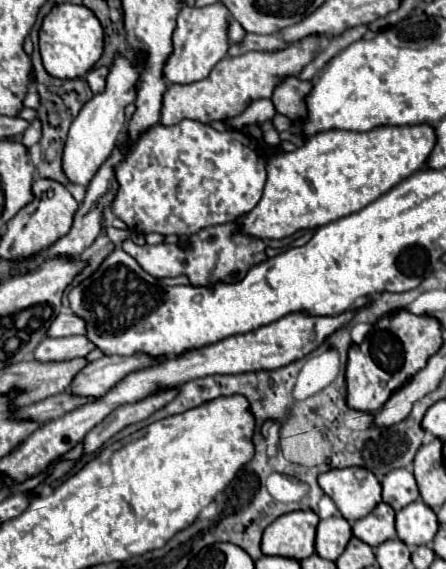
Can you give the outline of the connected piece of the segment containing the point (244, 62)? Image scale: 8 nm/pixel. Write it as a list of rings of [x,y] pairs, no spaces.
[[[309,34],[297,42],[291,42],[285,50],[275,52],[247,52],[243,56],[227,56],[217,62],[211,74],[199,82],[187,86],[169,86],[163,94],[161,124],[171,126],[183,118],[209,124],[213,120],[227,120],[239,116],[253,100],[271,98],[275,86],[279,86],[287,76],[297,76],[317,54],[323,36]]]

